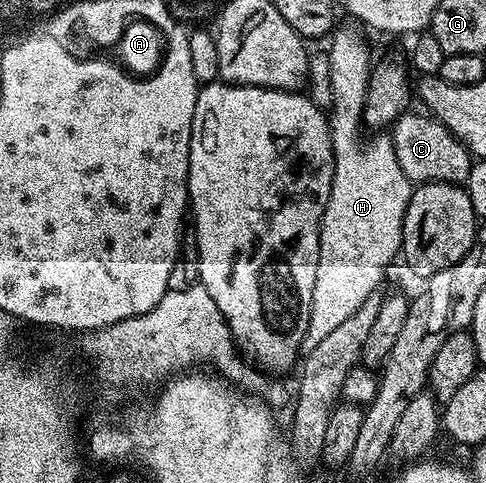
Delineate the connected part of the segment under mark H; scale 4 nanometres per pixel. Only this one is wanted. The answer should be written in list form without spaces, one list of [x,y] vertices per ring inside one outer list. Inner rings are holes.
[[[338,27],[336,31],[332,33],[331,39],[328,41],[329,44],[329,92],[333,95],[333,109],[328,109],[327,115],[329,118],[329,133],[331,134],[331,146],[333,147],[333,181],[331,182],[331,194],[327,198],[327,206],[323,210],[323,218],[321,219],[321,233],[319,234],[319,270],[315,270],[315,290],[313,291],[313,301],[311,302],[311,314],[309,315],[309,331],[307,333],[307,340],[310,345],[318,344],[323,342],[323,338],[327,338],[327,334],[331,334],[331,330],[335,330],[335,326],[339,326],[340,323],[346,321],[347,318],[351,318],[355,314],[355,310],[359,310],[359,306],[363,306],[363,302],[367,299],[371,293],[376,291],[381,285],[381,278],[385,274],[385,267],[392,262],[393,259],[398,259],[400,250],[401,250],[401,235],[403,234],[403,218],[407,214],[407,206],[411,202],[411,194],[415,187],[413,181],[407,178],[407,174],[403,174],[403,169],[399,167],[399,158],[395,158],[395,146],[393,145],[392,139],[385,134],[373,134],[370,140],[364,140],[361,137],[361,132],[363,133],[363,125],[361,123],[361,115],[365,109],[365,95],[367,94],[367,82],[369,81],[369,69],[371,67],[371,59],[369,60],[369,48],[352,32],[349,28]]]

